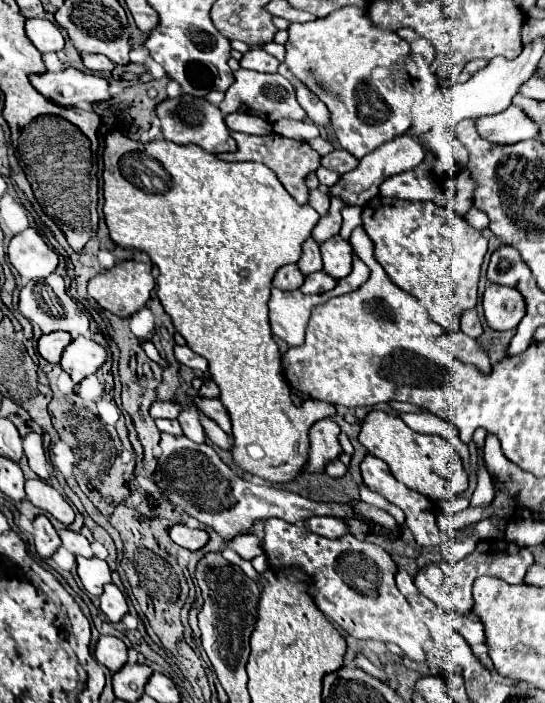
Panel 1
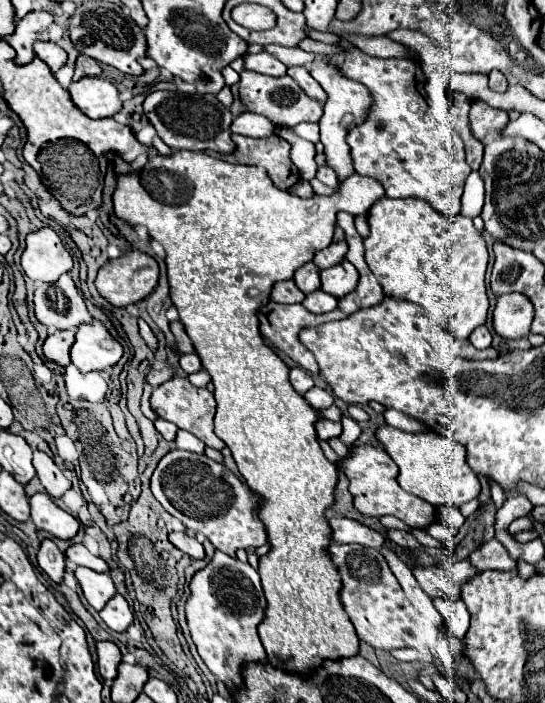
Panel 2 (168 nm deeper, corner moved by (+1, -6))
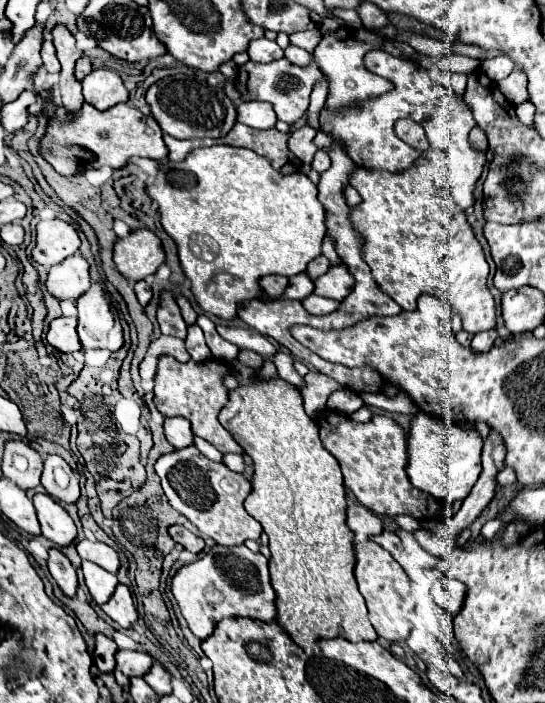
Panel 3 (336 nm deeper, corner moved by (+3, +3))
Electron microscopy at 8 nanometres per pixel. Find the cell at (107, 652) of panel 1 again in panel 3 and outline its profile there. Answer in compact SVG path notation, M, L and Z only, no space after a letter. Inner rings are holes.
M96 634L96 650L94 650L94 662L98 666L100 672L112 672L116 662L114 662L114 654L116 654L116 644L112 638L104 636L104 634Z

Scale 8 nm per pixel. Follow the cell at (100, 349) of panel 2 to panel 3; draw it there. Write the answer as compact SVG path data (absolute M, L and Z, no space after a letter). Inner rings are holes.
M94 282L78 298L78 336L84 348L108 348L114 352L124 344L120 316L100 282Z

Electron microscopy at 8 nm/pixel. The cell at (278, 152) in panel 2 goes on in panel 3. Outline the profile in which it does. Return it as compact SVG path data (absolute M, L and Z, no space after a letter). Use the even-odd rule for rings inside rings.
M236 124L226 136L218 140L218 144L254 150L256 154L268 158L274 170L282 170L282 166L292 158L292 152L288 150L288 134L282 134L276 128L256 130L248 128L246 124Z

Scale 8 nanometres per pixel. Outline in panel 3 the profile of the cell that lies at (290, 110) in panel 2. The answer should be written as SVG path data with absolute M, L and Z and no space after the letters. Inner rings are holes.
M282 58L282 60L268 62L268 64L246 62L244 66L240 66L238 78L248 92L248 100L270 102L274 106L276 114L278 114L278 120L294 122L306 112L306 108L310 104L310 92L312 92L314 84L322 78L322 74L320 74L320 70L316 70L314 64L310 64L306 68L300 68L292 62L288 62L286 58Z

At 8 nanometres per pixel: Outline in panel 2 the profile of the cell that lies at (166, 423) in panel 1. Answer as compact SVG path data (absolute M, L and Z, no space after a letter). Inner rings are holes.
M178 431L178 433L176 433L176 439L174 439L174 447L178 447L178 449L184 449L184 451L202 453L206 445L202 445L202 443L200 443L200 439L192 437L190 433L186 433L186 431Z

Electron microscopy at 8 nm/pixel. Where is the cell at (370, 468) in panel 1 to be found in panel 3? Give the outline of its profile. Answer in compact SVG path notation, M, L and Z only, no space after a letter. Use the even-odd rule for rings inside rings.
M324 408L314 416L320 428L324 448L338 460L344 484L356 494L360 504L368 506L374 514L400 516L408 514L416 520L438 520L441 504L433 496L414 488L406 474L408 440L406 430L390 416L374 416L370 422L354 422L348 414Z

